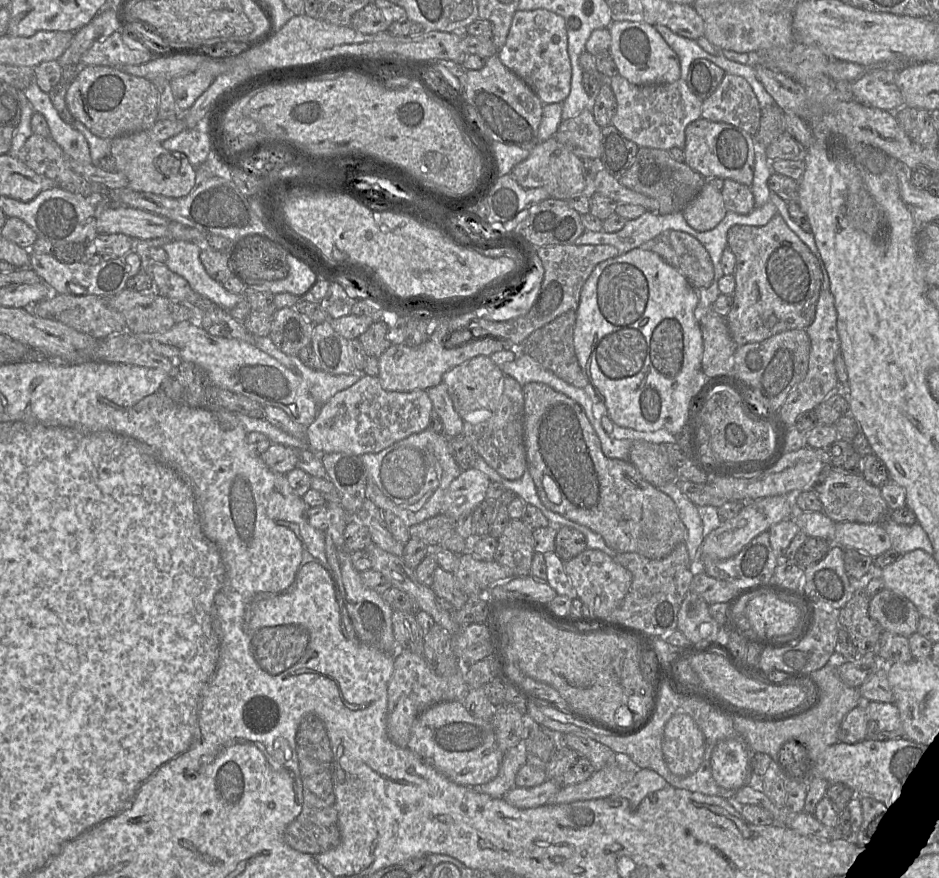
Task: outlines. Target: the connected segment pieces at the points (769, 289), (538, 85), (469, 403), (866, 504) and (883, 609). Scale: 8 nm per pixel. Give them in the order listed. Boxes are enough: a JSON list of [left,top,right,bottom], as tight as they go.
[[726,212,822,346],[497,9,572,104],[443,356,504,424],[814,466,889,524],[869,589,921,638]]

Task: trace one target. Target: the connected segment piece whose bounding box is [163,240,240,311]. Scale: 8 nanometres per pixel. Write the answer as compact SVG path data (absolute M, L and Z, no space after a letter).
M172 240L163 245L167 253L166 266L183 277L192 290L210 299L220 308L229 311L240 301L240 295L228 292L222 283L212 279L201 260L201 242Z

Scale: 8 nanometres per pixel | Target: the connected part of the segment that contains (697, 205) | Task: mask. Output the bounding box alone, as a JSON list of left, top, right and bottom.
[682,181,727,231]

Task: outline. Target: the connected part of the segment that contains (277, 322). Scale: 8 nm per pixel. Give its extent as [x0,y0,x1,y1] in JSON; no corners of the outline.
[268,307,314,356]

